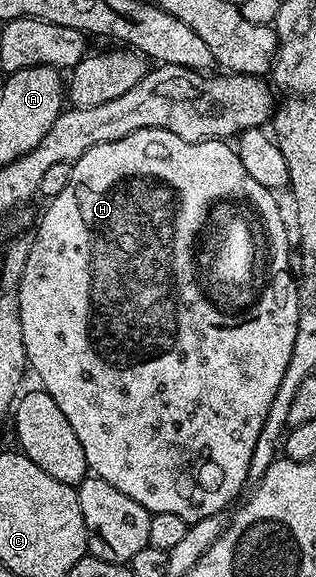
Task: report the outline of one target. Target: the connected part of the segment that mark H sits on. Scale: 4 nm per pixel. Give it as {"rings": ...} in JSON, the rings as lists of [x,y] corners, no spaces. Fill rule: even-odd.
{"rings":[[[139,129],[119,141],[107,141],[103,145],[95,145],[95,149],[87,149],[87,153],[72,164],[71,181],[67,181],[63,193],[52,196],[48,200],[49,208],[39,215],[35,227],[37,236],[32,236],[29,244],[27,269],[23,269],[23,277],[17,284],[19,321],[23,325],[28,370],[41,378],[40,386],[53,398],[55,405],[63,409],[63,417],[71,421],[71,429],[75,429],[75,437],[79,437],[79,445],[83,445],[83,457],[87,457],[89,471],[96,478],[107,481],[107,485],[115,485],[119,493],[127,493],[131,501],[139,501],[139,505],[151,513],[175,513],[175,517],[183,517],[185,523],[197,523],[222,514],[226,510],[224,507],[241,490],[246,490],[245,483],[250,480],[251,453],[255,453],[255,441],[259,441],[271,401],[275,401],[275,393],[279,393],[279,381],[283,381],[283,373],[287,373],[287,361],[291,361],[295,332],[299,329],[298,280],[289,271],[288,265],[291,231],[285,228],[277,198],[274,192],[259,185],[259,181],[243,169],[243,161],[226,140],[204,139],[192,143],[163,129]],[[221,195],[249,195],[249,199],[265,211],[265,223],[269,223],[270,236],[273,237],[276,278],[273,279],[273,287],[269,287],[269,295],[265,295],[265,303],[261,303],[261,311],[257,311],[257,319],[249,319],[249,323],[217,320],[209,307],[205,307],[194,286],[192,263],[189,263],[190,247],[194,245],[197,227],[204,219],[206,203]]]}

